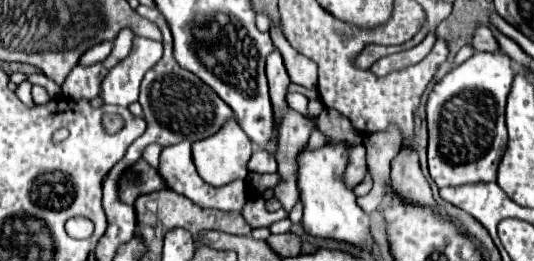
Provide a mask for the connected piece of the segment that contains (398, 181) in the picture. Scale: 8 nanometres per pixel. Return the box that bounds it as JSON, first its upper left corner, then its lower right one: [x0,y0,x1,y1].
[392,147,436,207]

